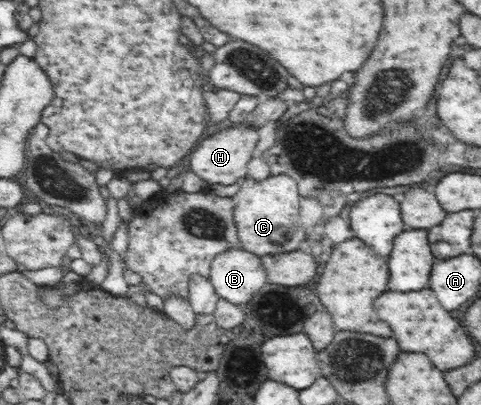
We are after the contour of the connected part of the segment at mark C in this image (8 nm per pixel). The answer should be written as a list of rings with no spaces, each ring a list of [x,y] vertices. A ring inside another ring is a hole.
[[[286,174],[270,175],[264,180],[247,177],[233,198],[233,220],[244,251],[265,258],[300,250],[307,233],[300,217],[301,193],[295,178]]]

